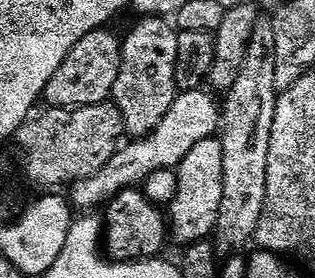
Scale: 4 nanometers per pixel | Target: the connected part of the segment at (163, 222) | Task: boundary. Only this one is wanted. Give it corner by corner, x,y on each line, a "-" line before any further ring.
143,189
124,190
103,207
102,246
111,261
146,262
149,258
160,258
169,242
170,227
165,211
150,201

